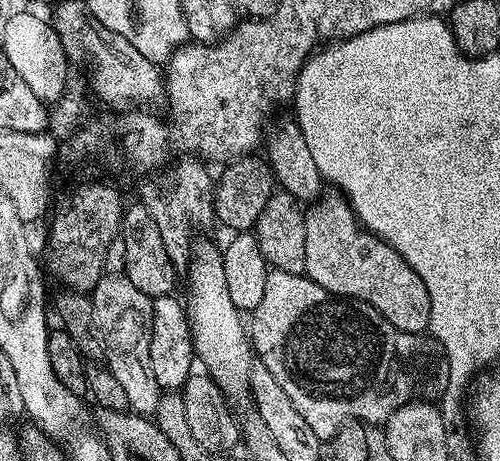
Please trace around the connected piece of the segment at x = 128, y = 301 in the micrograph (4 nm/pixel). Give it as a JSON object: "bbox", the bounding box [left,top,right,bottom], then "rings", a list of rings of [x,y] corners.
{"bbox":[92,274,160,414],"rings":[[[106,274],[94,287],[92,299],[94,325],[98,327],[106,347],[104,364],[121,383],[127,399],[127,409],[139,414],[153,414],[158,405],[160,389],[152,374],[150,361],[154,305],[152,297],[136,290],[136,286],[132,286],[132,282],[124,274]]]}

